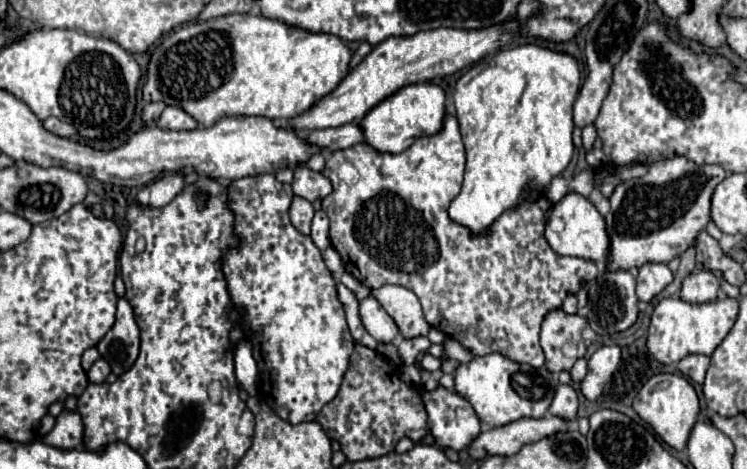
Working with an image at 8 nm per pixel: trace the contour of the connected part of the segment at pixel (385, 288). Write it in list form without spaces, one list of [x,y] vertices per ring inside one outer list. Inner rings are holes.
[[[382,285],[372,289],[372,297],[388,311],[388,315],[396,321],[402,337],[428,335],[430,325],[422,315],[422,307],[418,297],[400,285]]]

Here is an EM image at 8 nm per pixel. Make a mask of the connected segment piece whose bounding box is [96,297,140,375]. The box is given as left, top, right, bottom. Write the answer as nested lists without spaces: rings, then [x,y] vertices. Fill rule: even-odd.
[[[124,297],[116,303],[116,321],[112,329],[98,341],[96,349],[104,361],[108,361],[112,373],[122,375],[138,357],[140,331],[134,321],[134,311]]]

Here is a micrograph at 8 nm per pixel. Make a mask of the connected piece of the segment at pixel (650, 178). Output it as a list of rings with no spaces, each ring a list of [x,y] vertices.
[[[674,157],[666,161],[658,161],[650,165],[644,177],[630,179],[626,183],[616,185],[610,195],[610,211],[606,213],[606,233],[610,239],[610,255],[606,269],[608,271],[630,271],[638,269],[644,263],[668,263],[670,259],[682,255],[688,247],[694,245],[694,237],[706,227],[710,221],[710,197],[714,185],[726,177],[726,171],[720,165],[694,165],[686,157]]]

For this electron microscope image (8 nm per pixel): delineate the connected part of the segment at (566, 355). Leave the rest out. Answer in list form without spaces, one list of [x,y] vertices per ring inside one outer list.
[[[552,309],[546,313],[540,331],[540,347],[546,355],[546,369],[560,373],[570,369],[576,359],[584,357],[584,327],[586,319],[578,313],[568,315],[562,309]]]

